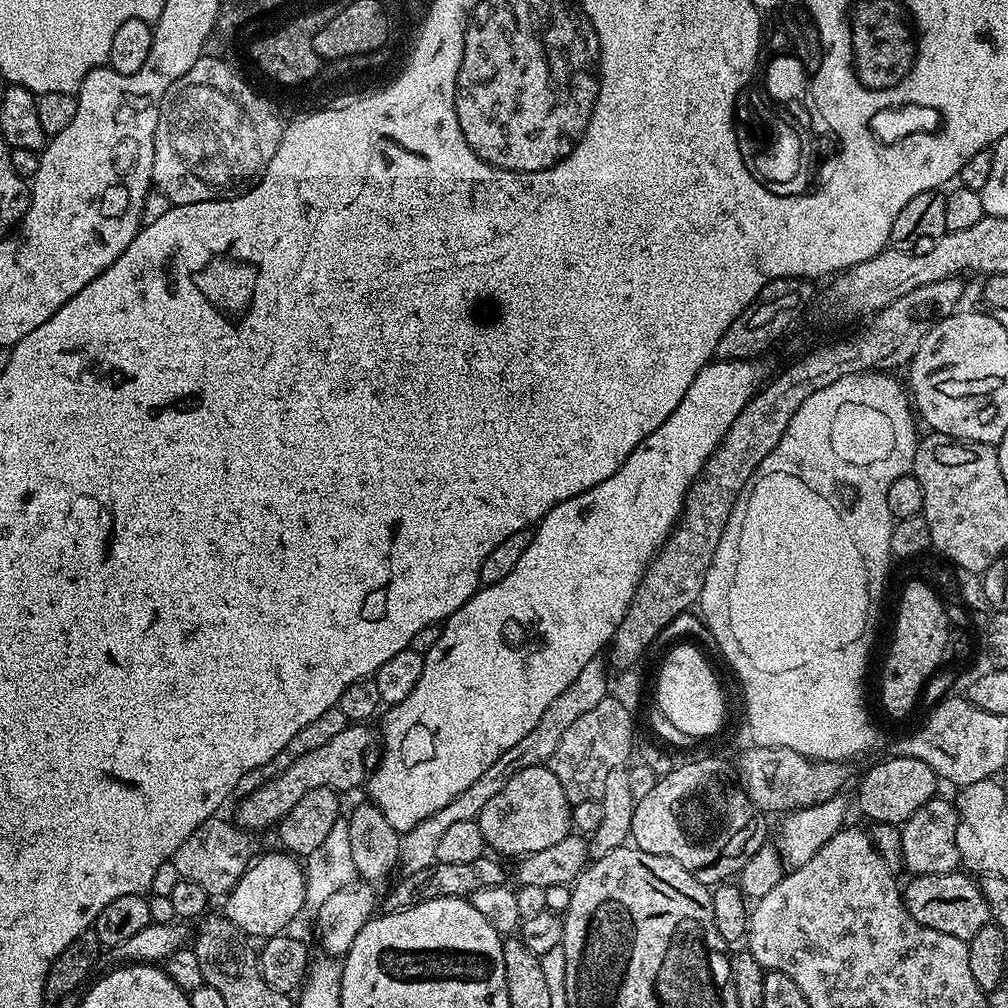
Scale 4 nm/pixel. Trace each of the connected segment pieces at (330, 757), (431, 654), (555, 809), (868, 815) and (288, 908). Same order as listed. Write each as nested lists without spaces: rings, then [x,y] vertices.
[[[364,722],[353,723],[342,734],[330,738],[326,746],[318,746],[318,750],[310,750],[310,754],[302,754],[283,769],[281,776],[265,779],[261,788],[255,788],[251,794],[243,797],[236,808],[234,820],[239,827],[253,833],[259,833],[259,828],[279,825],[290,810],[294,810],[294,802],[306,794],[306,790],[315,788],[332,788],[337,794],[345,794],[351,788],[365,783],[370,772],[368,755],[372,752],[372,732]]]
[[[719,358],[702,366],[702,370],[698,370],[698,374],[694,374],[694,382],[690,382],[690,390],[686,390],[682,402],[678,402],[678,406],[674,406],[674,414],[670,414],[670,418],[666,418],[666,422],[662,422],[662,426],[658,426],[658,430],[654,430],[654,434],[646,434],[646,438],[642,438],[642,442],[638,442],[638,446],[634,446],[634,450],[628,455],[626,462],[622,462],[622,466],[618,466],[618,470],[614,474],[610,474],[610,478],[606,478],[606,482],[602,482],[566,502],[554,505],[543,520],[535,525],[532,541],[526,546],[522,558],[518,558],[518,566],[514,566],[514,570],[510,570],[510,574],[506,574],[506,578],[502,578],[502,582],[481,587],[455,614],[443,621],[438,642],[434,646],[430,646],[428,652],[423,653],[424,665],[422,666],[422,676],[418,678],[418,686],[414,686],[414,690],[410,690],[410,694],[402,702],[391,705],[387,709],[388,713],[384,716],[384,753],[380,756],[380,765],[377,768],[375,765],[371,769],[366,780],[366,789],[368,788],[369,794],[372,795],[368,795],[371,803],[375,804],[378,810],[386,816],[394,830],[401,834],[414,830],[414,826],[418,826],[418,822],[430,818],[430,814],[438,814],[438,810],[442,810],[442,806],[450,806],[450,802],[454,802],[454,798],[458,798],[458,794],[462,794],[462,790],[468,789],[473,782],[478,782],[478,778],[482,778],[482,774],[486,774],[486,770],[490,770],[490,766],[494,766],[494,762],[498,762],[498,758],[502,758],[502,754],[506,754],[506,750],[510,750],[510,746],[518,746],[518,742],[522,742],[522,738],[526,738],[526,734],[530,734],[530,730],[534,730],[534,726],[538,726],[538,718],[542,718],[542,714],[546,714],[546,706],[550,706],[550,702],[554,702],[554,698],[558,698],[558,694],[562,694],[562,690],[566,690],[566,686],[570,686],[570,682],[574,682],[574,678],[578,678],[578,674],[582,674],[582,670],[586,670],[586,666],[591,660],[595,660],[601,655],[599,652],[603,648],[605,651],[611,645],[612,635],[618,630],[628,609],[628,604],[634,598],[644,577],[644,572],[648,569],[648,563],[655,558],[661,546],[666,543],[677,520],[680,519],[689,488],[706,466],[710,454],[714,454],[714,450],[720,446],[726,430],[730,430],[730,426],[734,426],[734,418],[738,418],[738,414],[742,414],[746,402],[750,402],[761,387],[762,379],[760,380],[760,372],[755,368],[756,366],[751,360],[722,360]]]
[[[535,764],[515,772],[505,782],[502,790],[498,790],[498,794],[494,794],[494,798],[482,806],[478,823],[485,845],[493,853],[501,857],[519,858],[546,850],[546,846],[554,846],[554,842],[562,842],[562,838],[569,836],[572,809],[566,798],[566,790],[562,790],[562,782],[558,782],[551,767]]]
[[[889,755],[889,760],[880,760],[860,780],[860,789],[856,792],[856,800],[860,803],[860,812],[872,824],[895,824],[902,826],[913,816],[917,810],[922,808],[926,802],[930,802],[937,795],[936,784],[938,777],[926,762],[909,756]]]
[[[283,851],[268,852],[264,857],[257,859],[248,865],[248,869],[242,874],[242,878],[232,887],[226,899],[223,901],[222,914],[230,922],[242,930],[250,938],[267,938],[279,936],[285,931],[284,928],[300,911],[305,911],[306,905],[306,882],[304,881],[304,870],[301,861],[297,857]]]

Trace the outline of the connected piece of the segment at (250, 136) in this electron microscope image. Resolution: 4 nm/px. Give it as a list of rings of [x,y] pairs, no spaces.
[[[205,54],[170,86],[170,90],[166,90],[160,100],[158,126],[154,134],[152,183],[169,199],[171,205],[227,200],[251,188],[266,166],[270,166],[270,158],[276,153],[282,132],[277,128],[272,112],[237,80],[236,71],[226,61]]]

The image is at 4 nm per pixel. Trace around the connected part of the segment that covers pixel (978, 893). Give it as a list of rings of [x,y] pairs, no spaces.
[[[957,870],[946,874],[913,875],[911,879],[908,885],[903,885],[902,895],[906,910],[912,915],[914,922],[967,942],[992,920],[990,906],[979,883],[971,875]]]

